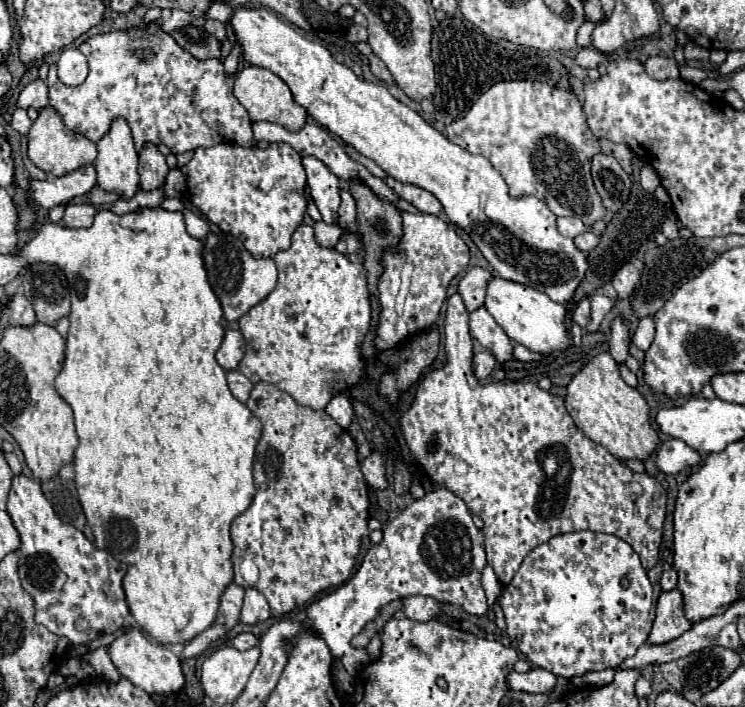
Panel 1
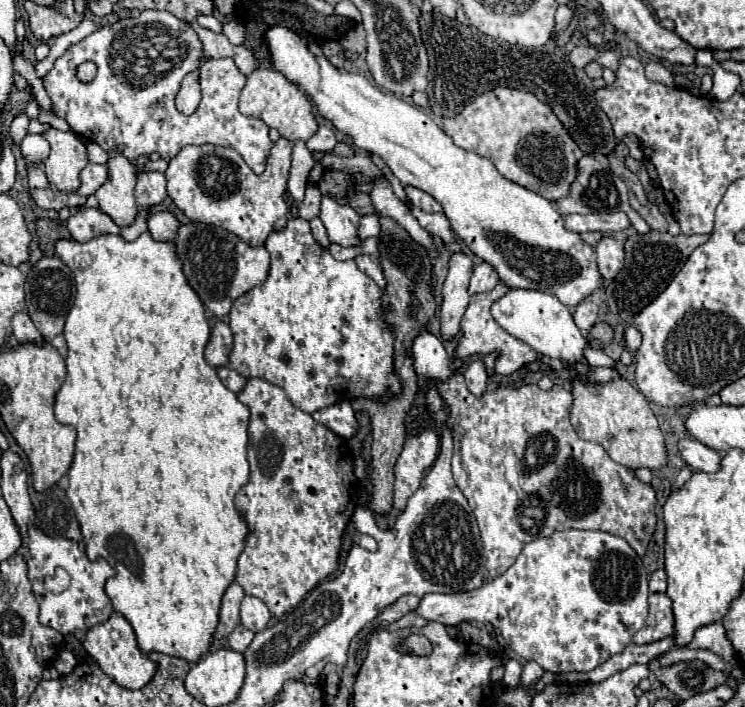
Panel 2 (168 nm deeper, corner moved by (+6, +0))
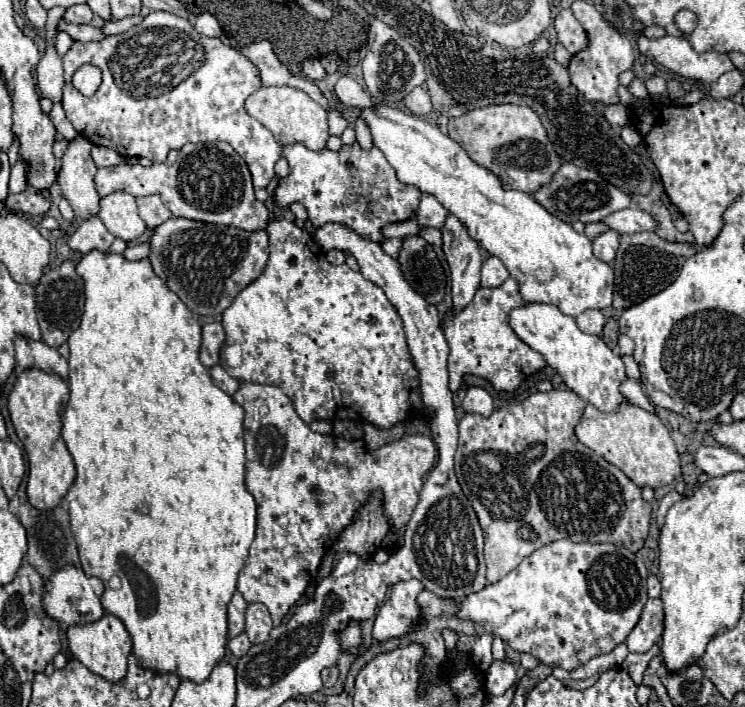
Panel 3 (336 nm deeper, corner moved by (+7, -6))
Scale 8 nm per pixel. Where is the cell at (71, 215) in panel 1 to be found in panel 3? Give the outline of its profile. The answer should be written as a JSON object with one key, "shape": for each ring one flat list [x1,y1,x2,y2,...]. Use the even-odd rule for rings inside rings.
{"shape":[[98,217,86,219,68,239,70,249,80,251,80,253,88,253,88,251,108,251,108,247,112,245,114,235,108,233,108,229,104,227,104,223]]}

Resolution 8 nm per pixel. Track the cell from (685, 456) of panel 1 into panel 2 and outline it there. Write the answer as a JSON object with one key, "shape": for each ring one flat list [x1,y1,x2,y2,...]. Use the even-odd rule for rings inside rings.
{"shape":[[681,439,677,443,677,451,679,457,695,471,705,471,705,473,713,473,719,469,719,461,721,455,709,447,705,447,703,443,695,441,695,439]]}

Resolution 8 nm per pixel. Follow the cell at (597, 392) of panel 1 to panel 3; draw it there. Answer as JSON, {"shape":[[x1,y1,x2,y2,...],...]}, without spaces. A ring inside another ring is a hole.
{"shape":[[622,403,616,413,602,413,594,405,586,405,582,419,576,425,576,435,586,447,624,471,624,475,638,487,648,485,658,489,672,485,680,477,680,455,670,437,670,431,656,415,632,403]]}

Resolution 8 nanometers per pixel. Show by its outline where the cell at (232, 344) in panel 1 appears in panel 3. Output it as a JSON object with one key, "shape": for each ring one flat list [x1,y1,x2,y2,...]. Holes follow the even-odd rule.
{"shape":[[218,321,202,325,200,361,202,361,204,367,210,369,210,367,218,365,218,359,220,359,218,353,220,353,222,345,224,345,224,339,226,339,226,335,224,335,224,329,222,329,222,325]]}

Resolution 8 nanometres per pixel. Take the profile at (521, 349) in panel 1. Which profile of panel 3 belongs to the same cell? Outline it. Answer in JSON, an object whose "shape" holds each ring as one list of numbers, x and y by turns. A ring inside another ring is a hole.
{"shape":[[626,379,622,385,620,385,620,391,622,395,632,403,632,405,638,405,642,407,644,411,648,413,656,413,656,407,652,405,652,401,648,399,648,395,644,393,644,387,632,379]]}

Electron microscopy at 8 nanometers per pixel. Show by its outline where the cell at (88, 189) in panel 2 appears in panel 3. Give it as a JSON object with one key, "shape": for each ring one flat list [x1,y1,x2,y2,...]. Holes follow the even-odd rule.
{"shape":[[188,143,182,149,170,151,164,163,154,163,150,167,122,163,98,169,96,189,102,197,110,195,112,191,128,191,134,197,158,193,162,195,162,203,176,217,232,225,246,231,264,229,270,221,268,207,254,197,248,165,228,143]]}

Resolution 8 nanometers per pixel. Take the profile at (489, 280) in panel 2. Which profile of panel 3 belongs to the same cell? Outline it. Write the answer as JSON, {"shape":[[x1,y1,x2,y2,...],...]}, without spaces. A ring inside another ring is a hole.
{"shape":[[488,257,482,263,482,287,498,287,500,283,504,283,510,277,508,269,504,267,504,263,500,263,500,259,496,257]]}

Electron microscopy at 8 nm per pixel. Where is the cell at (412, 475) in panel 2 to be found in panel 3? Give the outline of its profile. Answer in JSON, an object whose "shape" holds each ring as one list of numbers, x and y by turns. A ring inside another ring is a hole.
{"shape":[[242,383,234,393,234,401,238,401,246,411,246,485,258,503,256,537,250,545,250,557,240,571,238,591,248,603,264,603,272,615,274,625,278,627,290,607,294,607,304,595,310,579,316,575,326,551,326,543,332,543,340,535,340,531,354,521,356,511,370,501,370,495,374,491,382,491,384,495,382,511,388,517,392,531,400,531,408,525,418,503,418,493,424,485,424,477,434,467,436,445,430,437,424,435,404,435,398,441,386,443,378,451,370,451,363,439,346,440,314,432,308,427,308,423,304,423,296,415,294,405,284,395,284,391,272,385],[262,407,266,407,264,415,260,413]]}

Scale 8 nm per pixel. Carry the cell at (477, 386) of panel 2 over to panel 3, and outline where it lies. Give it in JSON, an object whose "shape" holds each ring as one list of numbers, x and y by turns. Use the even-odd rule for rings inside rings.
{"shape":[[470,387,468,389,468,393,466,393,466,397,464,397,464,411,466,413,474,413,474,415,484,415,484,417,488,417,488,415,492,415,492,411,494,411,494,405,492,405,492,397,484,391,484,389,480,389,480,387]]}

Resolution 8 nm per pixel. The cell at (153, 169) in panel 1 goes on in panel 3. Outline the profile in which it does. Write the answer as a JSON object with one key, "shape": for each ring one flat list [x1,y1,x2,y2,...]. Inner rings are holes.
{"shape":[[148,195,148,197,138,197,136,199,138,209,140,209,140,217,144,219,144,223,154,229,160,223,168,221,172,217,172,213,166,209,166,205,162,203,160,195]]}

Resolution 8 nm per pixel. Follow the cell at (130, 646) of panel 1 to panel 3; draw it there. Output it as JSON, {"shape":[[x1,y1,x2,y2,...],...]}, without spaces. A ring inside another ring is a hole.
{"shape":[[104,613,104,617,98,619,98,621,68,627,66,635,68,635,68,647,70,647,72,655,80,663,84,663,92,673,96,673,96,675,100,675,100,677,104,677,112,683,124,679,128,655,132,651,132,639,130,639,130,633,124,627,124,623,118,617]]}

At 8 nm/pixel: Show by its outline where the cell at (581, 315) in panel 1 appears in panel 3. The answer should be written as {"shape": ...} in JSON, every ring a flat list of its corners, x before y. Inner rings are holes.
{"shape":[[584,311,576,317,578,327,588,333,588,335,600,335,606,323,606,317,602,315,602,311]]}

